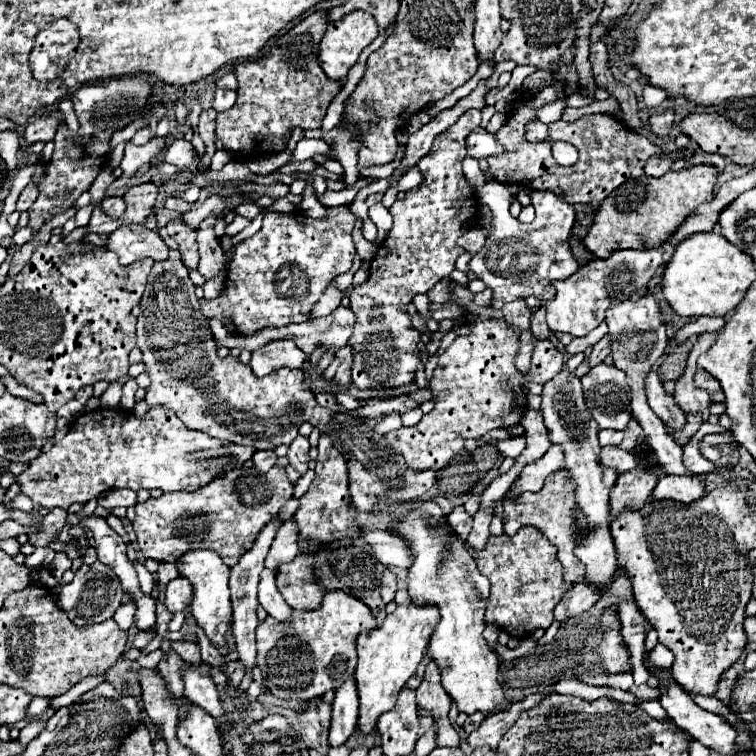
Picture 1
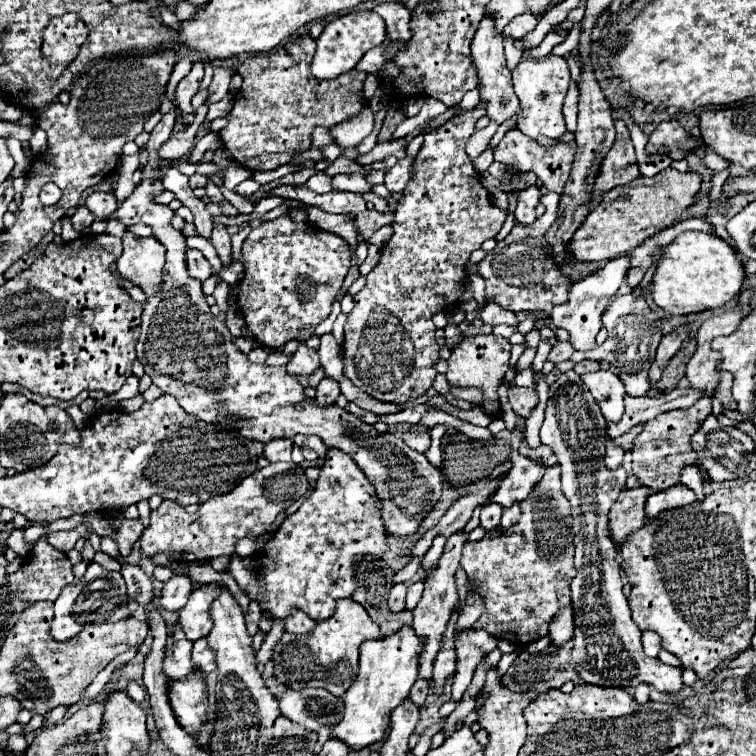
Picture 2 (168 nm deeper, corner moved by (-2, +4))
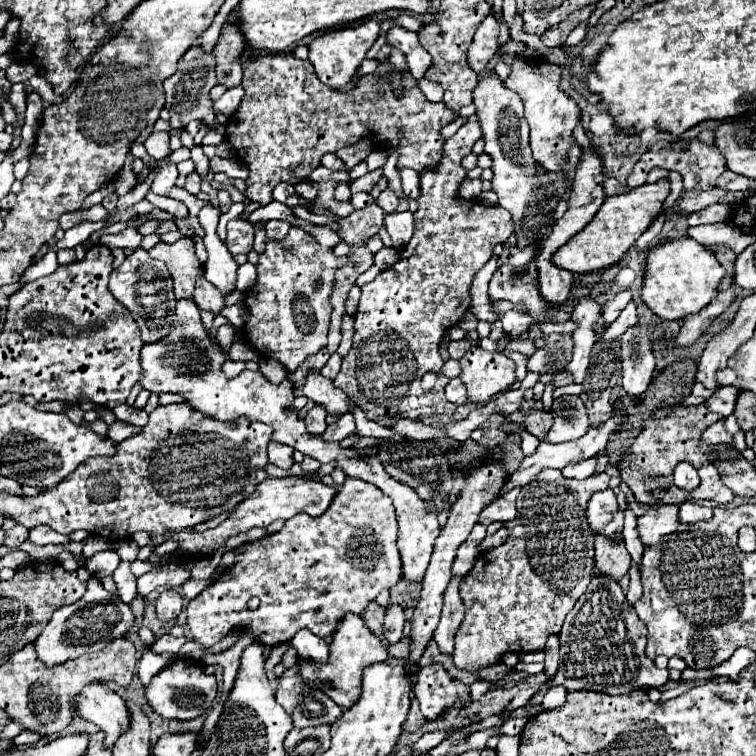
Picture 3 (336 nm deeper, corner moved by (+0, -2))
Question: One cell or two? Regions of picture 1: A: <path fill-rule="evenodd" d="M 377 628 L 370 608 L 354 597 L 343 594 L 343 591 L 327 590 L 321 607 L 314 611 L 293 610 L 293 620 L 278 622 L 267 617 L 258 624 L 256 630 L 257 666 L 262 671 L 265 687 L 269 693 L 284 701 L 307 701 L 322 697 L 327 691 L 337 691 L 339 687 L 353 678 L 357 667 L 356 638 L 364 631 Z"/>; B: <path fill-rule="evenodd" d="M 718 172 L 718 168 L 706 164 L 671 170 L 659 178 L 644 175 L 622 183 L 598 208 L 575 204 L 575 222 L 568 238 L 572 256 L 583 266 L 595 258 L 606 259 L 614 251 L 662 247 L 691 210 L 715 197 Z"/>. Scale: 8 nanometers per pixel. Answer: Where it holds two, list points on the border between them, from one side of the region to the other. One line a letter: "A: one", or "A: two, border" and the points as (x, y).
A: one
B: two, border (594, 209), (592, 222), (581, 242), (595, 257)

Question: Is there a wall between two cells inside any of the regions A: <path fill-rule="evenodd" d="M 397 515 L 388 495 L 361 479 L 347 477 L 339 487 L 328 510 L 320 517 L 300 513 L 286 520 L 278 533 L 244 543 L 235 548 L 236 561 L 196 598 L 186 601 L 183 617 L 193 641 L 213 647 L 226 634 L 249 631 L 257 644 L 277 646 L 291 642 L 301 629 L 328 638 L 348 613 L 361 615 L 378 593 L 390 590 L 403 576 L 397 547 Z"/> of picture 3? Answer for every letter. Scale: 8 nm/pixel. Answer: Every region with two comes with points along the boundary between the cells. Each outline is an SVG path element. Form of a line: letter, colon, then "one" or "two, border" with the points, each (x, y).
A: one

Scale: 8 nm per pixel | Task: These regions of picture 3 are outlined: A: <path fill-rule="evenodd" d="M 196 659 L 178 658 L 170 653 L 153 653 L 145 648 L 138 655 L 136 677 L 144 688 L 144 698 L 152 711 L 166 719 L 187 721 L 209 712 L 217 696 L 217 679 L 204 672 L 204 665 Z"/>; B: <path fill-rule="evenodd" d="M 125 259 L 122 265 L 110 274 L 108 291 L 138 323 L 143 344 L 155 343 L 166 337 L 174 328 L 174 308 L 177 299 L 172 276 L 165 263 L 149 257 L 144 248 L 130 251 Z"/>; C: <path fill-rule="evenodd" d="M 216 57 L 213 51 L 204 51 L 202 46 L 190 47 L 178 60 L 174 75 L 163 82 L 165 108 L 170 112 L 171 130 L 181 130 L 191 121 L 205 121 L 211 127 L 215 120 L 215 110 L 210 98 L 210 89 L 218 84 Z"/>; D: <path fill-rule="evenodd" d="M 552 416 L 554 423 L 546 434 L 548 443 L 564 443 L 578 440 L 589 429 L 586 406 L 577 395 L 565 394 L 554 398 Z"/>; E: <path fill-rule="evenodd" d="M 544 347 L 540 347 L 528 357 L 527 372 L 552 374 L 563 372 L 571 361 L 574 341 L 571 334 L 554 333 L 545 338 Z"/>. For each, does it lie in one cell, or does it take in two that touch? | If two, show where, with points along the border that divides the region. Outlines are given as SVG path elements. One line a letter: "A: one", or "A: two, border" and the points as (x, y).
A: two, border (177, 658), (167, 664), (145, 688)
B: one
C: one
D: one
E: one

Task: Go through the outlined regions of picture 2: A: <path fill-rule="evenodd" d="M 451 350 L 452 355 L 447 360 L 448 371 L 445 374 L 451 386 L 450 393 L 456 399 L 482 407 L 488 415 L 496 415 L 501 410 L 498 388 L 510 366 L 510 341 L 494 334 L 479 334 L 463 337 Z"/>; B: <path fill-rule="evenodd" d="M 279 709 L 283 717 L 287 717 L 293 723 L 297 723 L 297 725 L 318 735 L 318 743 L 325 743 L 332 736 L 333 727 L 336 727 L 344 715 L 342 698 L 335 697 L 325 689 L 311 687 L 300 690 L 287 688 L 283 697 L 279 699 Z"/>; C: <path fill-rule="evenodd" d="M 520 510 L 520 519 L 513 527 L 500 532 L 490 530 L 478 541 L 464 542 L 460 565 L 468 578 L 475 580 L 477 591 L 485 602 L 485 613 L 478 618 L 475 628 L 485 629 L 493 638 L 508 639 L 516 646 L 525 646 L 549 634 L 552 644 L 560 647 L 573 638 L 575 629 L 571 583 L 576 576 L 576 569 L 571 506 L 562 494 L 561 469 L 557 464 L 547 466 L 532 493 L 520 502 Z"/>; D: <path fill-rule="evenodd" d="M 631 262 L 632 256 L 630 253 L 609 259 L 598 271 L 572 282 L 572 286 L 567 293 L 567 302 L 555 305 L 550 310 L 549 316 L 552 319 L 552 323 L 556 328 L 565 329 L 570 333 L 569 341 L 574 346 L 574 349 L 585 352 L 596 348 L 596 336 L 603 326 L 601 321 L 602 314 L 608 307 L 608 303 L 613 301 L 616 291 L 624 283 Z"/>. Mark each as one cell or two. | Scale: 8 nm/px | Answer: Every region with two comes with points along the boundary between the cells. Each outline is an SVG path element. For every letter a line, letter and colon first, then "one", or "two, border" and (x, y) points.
A: two, border (450, 385), (476, 387), (482, 396), (479, 405)
B: one
C: two, border (570, 604), (562, 606), (553, 615), (548, 625), (549, 633)
D: one

